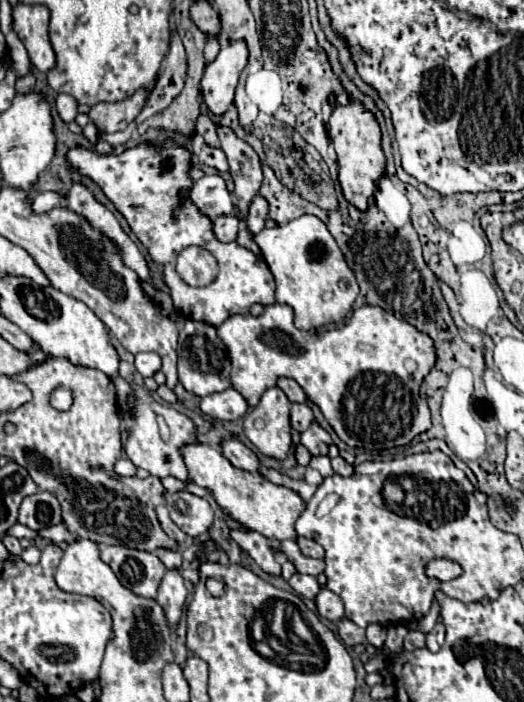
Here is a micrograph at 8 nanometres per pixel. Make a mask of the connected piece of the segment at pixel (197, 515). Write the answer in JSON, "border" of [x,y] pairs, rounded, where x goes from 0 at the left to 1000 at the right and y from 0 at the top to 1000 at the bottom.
{"border":[[[342,699],[319,708],[319,725],[330,745],[349,754],[361,765],[380,765],[395,759],[406,745],[406,725],[395,711],[368,702]]]}

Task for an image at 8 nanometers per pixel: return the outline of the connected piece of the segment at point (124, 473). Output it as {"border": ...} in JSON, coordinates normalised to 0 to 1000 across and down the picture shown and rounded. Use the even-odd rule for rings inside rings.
{"border":[[[227,654],[219,660],[219,674],[231,679],[250,679],[250,677],[258,677],[258,671],[261,671],[261,665],[246,654]]]}

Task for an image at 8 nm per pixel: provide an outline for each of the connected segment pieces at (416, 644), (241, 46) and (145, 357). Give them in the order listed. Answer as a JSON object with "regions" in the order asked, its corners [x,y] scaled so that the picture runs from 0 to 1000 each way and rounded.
{"regions":[[[[784,896],[773,907],[773,925],[788,927],[788,925],[800,925],[800,922],[811,922],[811,902],[803,902],[796,896]]],[[[464,56],[437,61],[418,73],[410,87],[395,90],[391,107],[384,113],[387,141],[406,164],[422,164],[445,147],[448,124],[456,118],[456,107],[468,98],[475,84],[471,64]]],[[[261,503],[254,520],[273,537],[292,537],[292,531],[307,526],[307,509],[296,503]]]]}

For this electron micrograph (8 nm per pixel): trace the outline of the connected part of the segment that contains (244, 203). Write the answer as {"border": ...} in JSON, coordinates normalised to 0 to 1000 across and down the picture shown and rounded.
{"border":[[[414,181],[414,195],[418,207],[433,221],[437,229],[437,246],[448,258],[448,295],[460,303],[460,312],[471,315],[471,301],[490,278],[502,246],[498,246],[498,232],[490,218],[479,212],[479,207],[464,198],[456,198],[437,181]]]}

